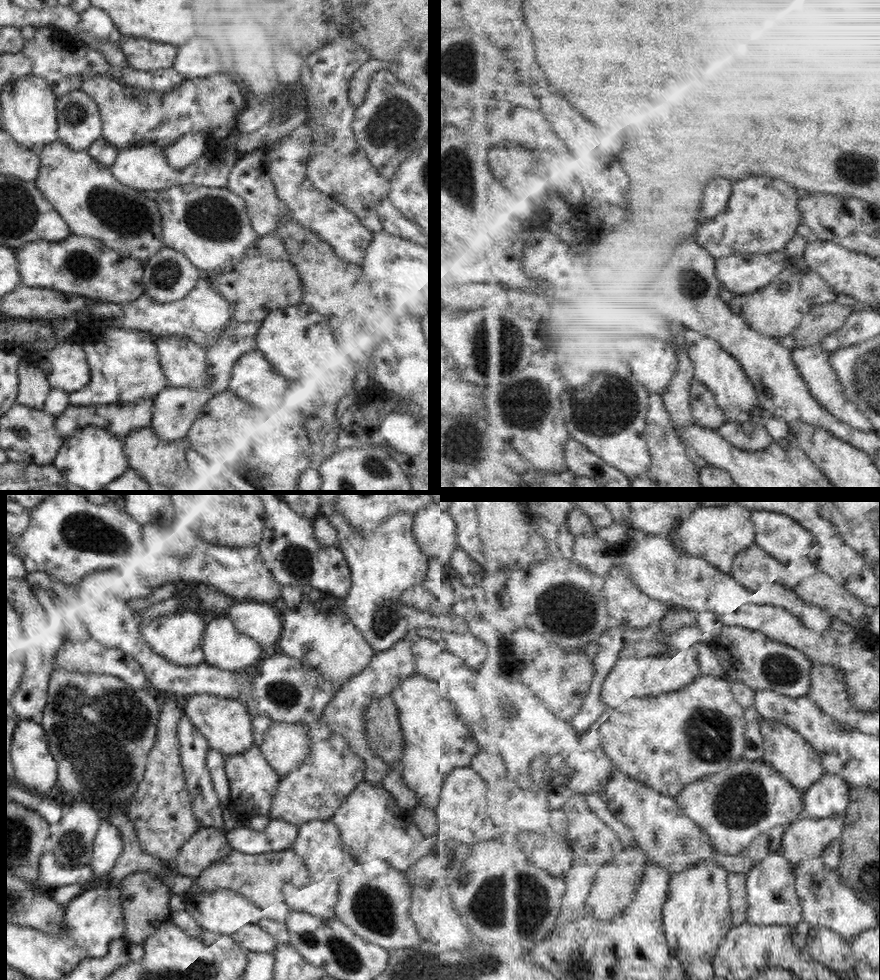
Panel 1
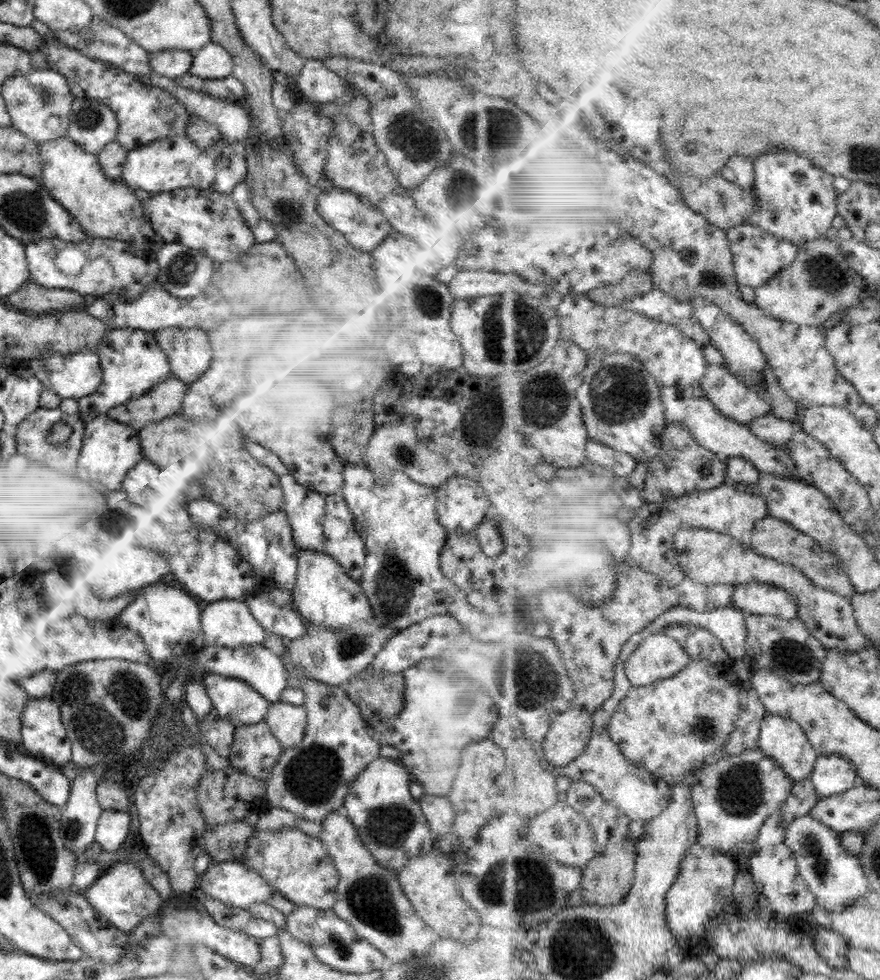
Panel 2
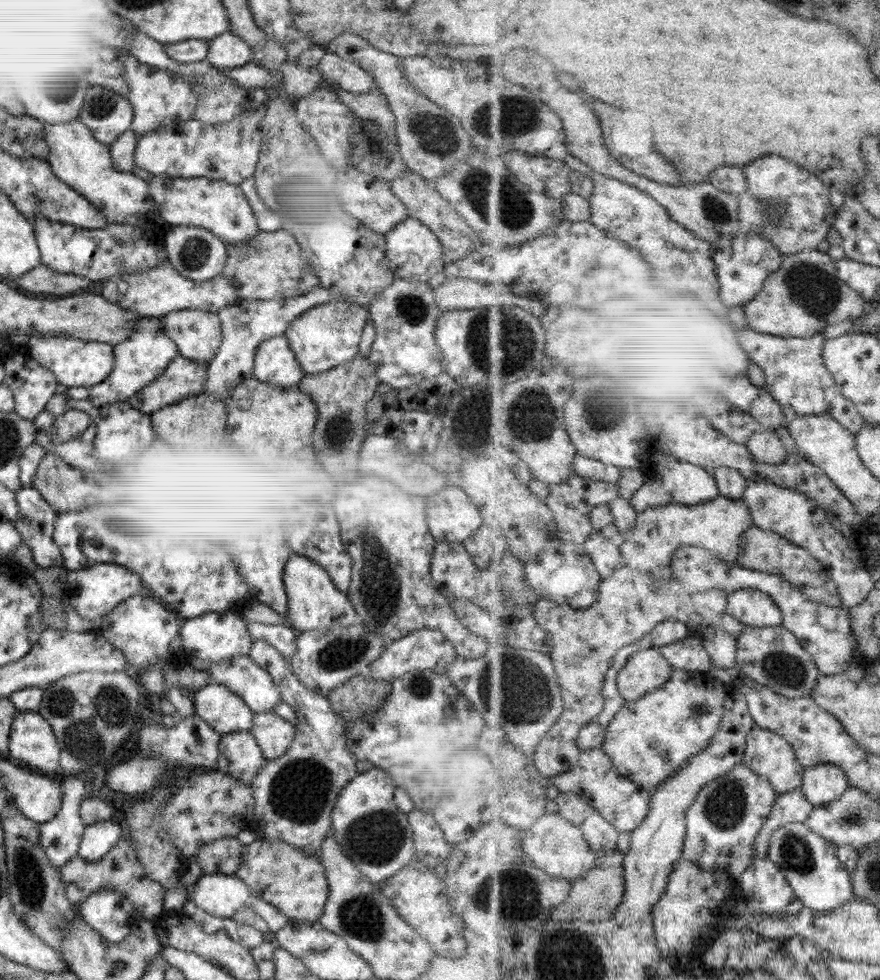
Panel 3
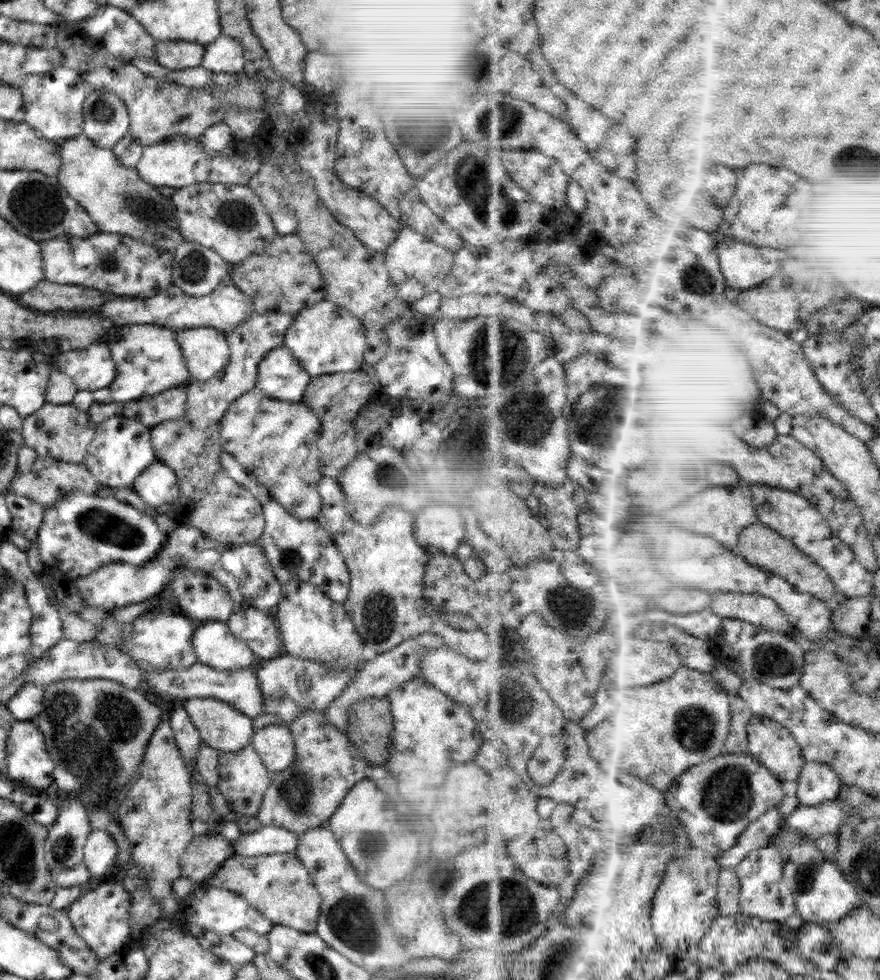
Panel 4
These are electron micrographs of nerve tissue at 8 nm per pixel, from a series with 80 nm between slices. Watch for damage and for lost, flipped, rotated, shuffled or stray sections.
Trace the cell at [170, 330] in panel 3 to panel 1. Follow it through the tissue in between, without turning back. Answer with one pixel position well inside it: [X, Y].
[184, 365]

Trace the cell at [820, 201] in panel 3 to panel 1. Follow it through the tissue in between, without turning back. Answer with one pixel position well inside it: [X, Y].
[764, 214]

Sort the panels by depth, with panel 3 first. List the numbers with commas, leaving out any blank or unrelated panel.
3, 2, 4, 1

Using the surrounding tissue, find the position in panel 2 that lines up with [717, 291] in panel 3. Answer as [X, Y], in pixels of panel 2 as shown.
[731, 278]

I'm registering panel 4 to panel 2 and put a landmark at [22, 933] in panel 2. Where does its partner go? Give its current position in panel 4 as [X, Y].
[7, 954]

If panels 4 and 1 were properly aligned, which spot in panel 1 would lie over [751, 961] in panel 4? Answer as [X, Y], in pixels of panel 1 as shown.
[765, 969]

